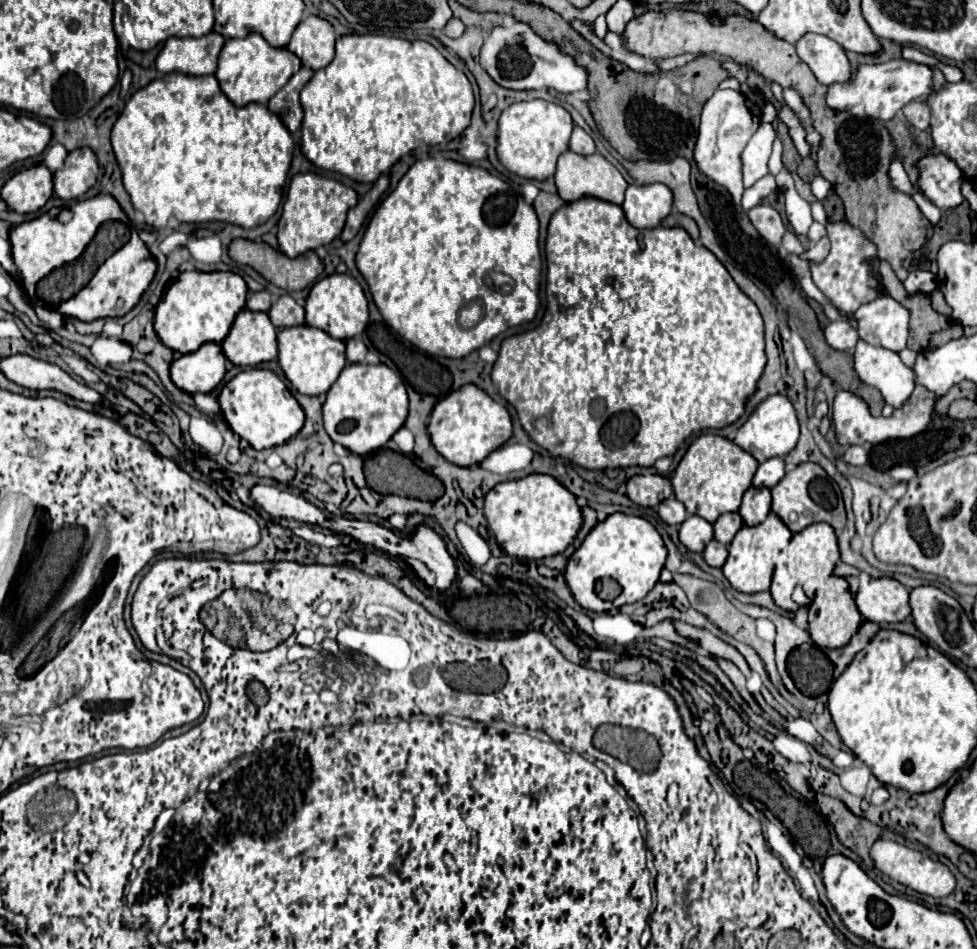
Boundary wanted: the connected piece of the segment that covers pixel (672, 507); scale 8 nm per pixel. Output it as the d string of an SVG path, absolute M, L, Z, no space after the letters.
M670 496L670 498L664 500L664 502L660 502L658 514L660 514L660 518L662 518L666 524L682 524L682 522L686 520L686 516L688 516L684 504L678 502L674 496Z

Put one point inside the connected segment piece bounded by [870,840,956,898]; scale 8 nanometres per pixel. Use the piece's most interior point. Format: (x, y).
(909, 867)

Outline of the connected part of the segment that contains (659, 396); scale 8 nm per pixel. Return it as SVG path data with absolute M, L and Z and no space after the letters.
M584 196L580 200L574 200L574 202L568 202L564 204L560 210L556 210L550 218L550 224L548 224L548 236L546 236L546 268L548 268L548 276L546 276L546 314L542 318L542 322L534 328L534 330L528 330L528 332L522 332L522 334L514 334L514 336L508 336L504 342L502 342L502 348L498 352L498 360L494 362L494 368L492 368L492 382L494 386L498 388L498 394L516 408L518 412L518 420L522 424L522 428L528 432L528 436L538 444L542 446L544 450L548 450L552 456L560 456L560 458L566 458L582 468L588 468L588 470L606 470L606 468L626 468L626 466L652 466L658 458L662 456L672 456L678 446L688 438L692 436L694 432L700 432L700 430L706 430L706 428L724 428L732 422L736 422L742 414L744 414L744 402L746 398L754 392L756 388L756 382L764 370L764 364L766 364L766 354L764 354L764 322L762 322L762 316L756 308L756 304L744 294L740 292L738 284L732 280L732 276L728 276L728 270L720 264L720 260L716 260L716 256L712 256L710 250L706 250L704 246L698 246L684 228L652 228L652 230L644 230L644 236L638 228L634 228L626 216L624 216L624 210L612 202L606 202L606 200L600 200L600 198L592 198L592 196Z

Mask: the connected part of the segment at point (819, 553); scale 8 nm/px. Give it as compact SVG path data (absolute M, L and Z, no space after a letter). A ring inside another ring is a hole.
M818 522L818 524L810 524L808 528L804 528L802 532L794 534L784 558L778 562L778 566L774 568L774 576L772 576L772 586L770 586L770 594L774 598L774 602L788 610L794 612L798 608L798 604L792 600L792 592L796 586L802 586L806 594L814 596L814 584L818 580L824 580L832 574L836 562L840 560L838 554L838 546L836 546L836 534L834 528L826 522Z

